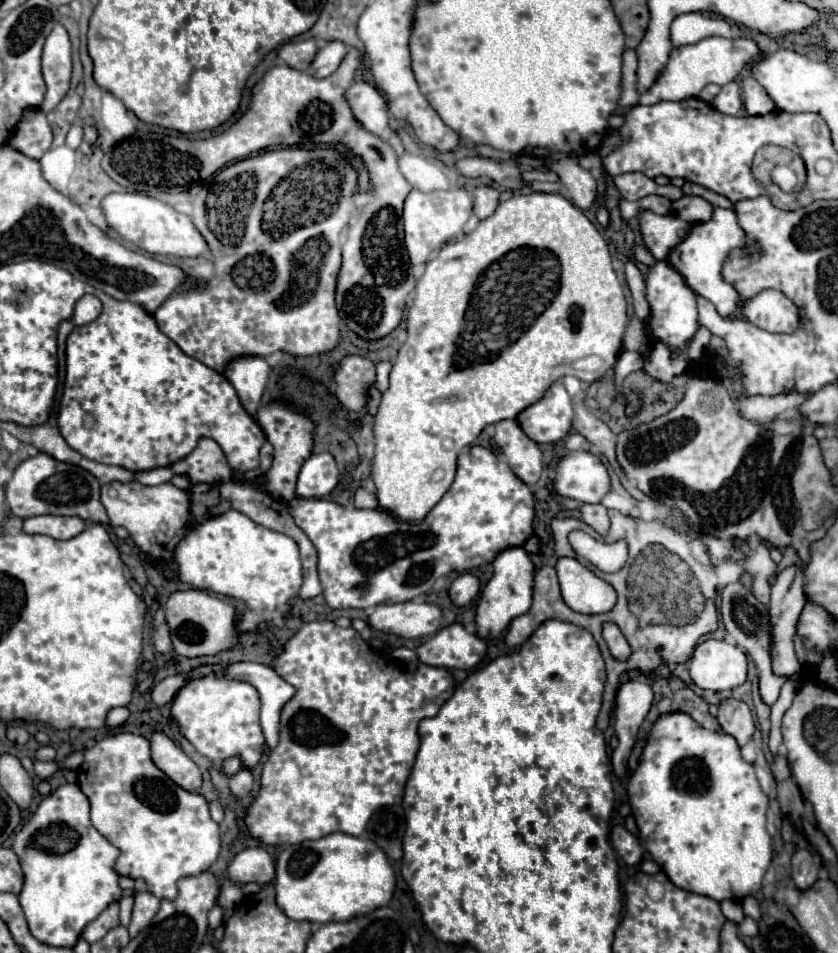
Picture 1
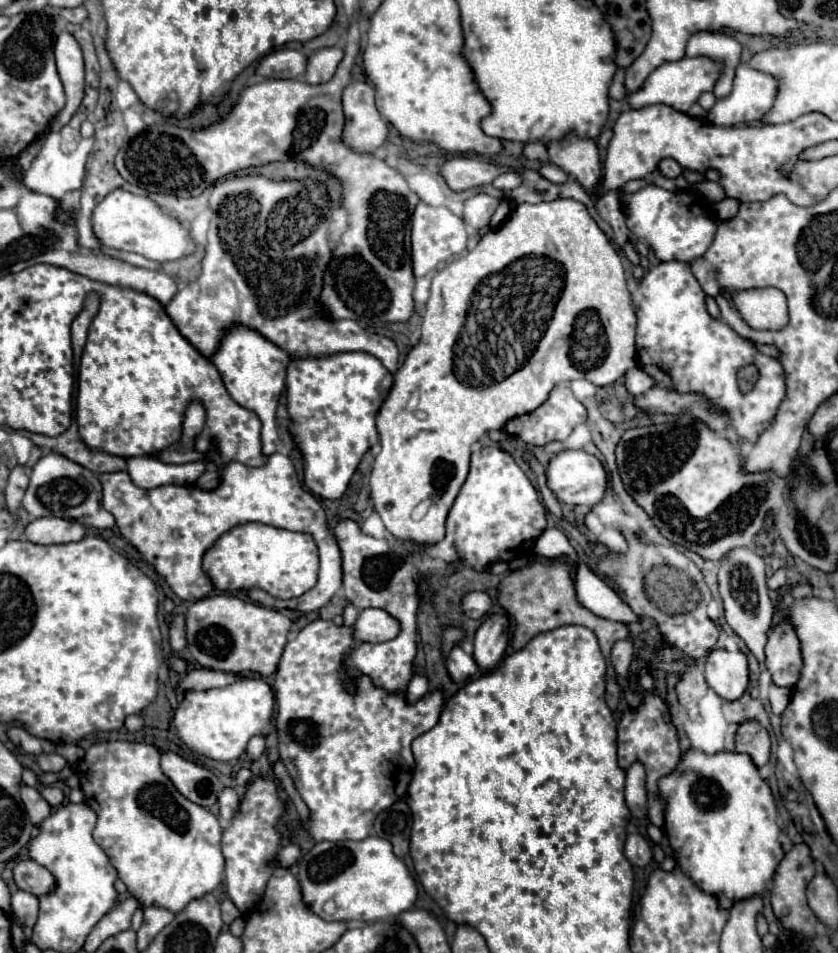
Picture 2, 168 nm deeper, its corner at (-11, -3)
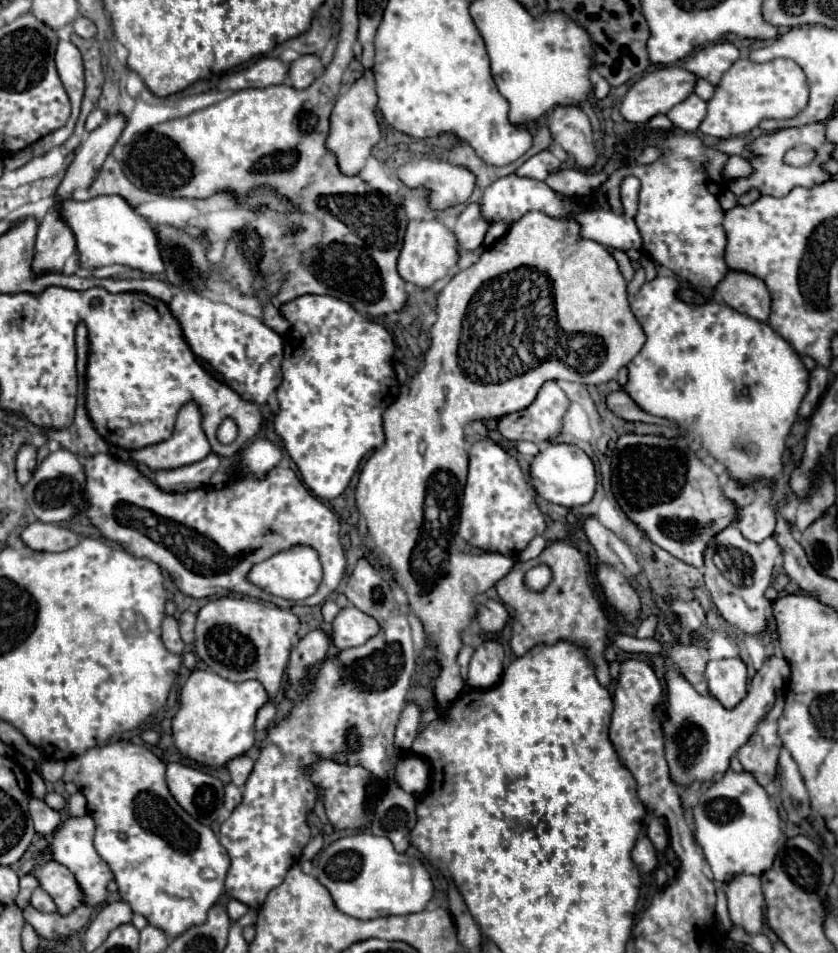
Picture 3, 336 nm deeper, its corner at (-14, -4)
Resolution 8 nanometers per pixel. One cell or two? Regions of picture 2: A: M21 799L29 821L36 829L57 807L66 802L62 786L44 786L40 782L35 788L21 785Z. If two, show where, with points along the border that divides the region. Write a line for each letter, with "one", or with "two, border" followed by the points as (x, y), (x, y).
A: two, border (35, 787), (39, 794), (54, 809)

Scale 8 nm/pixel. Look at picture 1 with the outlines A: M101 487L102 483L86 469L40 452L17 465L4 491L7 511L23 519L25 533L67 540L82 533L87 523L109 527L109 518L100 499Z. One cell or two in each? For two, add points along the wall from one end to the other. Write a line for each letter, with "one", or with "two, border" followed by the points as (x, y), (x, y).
A: two, border (23, 520), (28, 516), (48, 513), (73, 515), (83, 518), (87, 522)

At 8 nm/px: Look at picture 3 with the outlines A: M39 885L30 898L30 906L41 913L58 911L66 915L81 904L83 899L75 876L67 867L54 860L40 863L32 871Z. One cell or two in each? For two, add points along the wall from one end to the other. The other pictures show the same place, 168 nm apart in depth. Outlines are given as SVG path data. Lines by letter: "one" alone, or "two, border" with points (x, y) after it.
A: two, border (38, 885), (49, 895), (57, 910)

